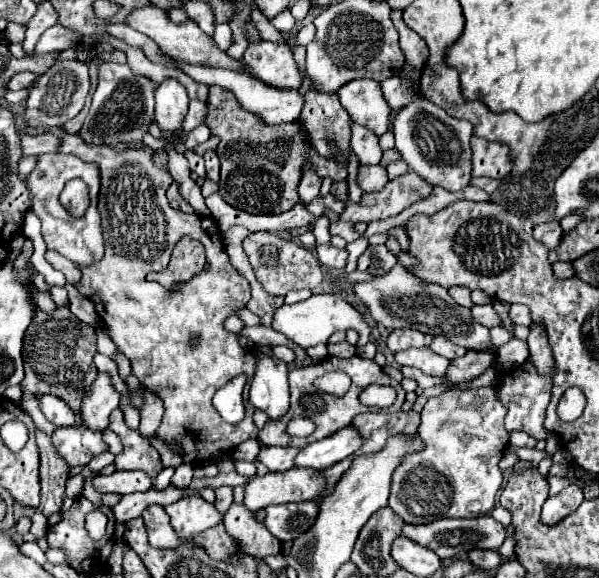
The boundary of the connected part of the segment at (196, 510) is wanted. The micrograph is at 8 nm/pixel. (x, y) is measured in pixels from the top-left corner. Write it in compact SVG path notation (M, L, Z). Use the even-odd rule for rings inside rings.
M187 494L185 498L165 506L165 512L171 518L171 526L177 536L185 542L211 526L223 522L223 514L215 508L215 504L205 502L199 494Z

